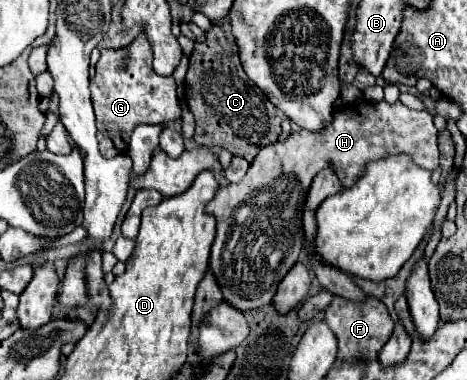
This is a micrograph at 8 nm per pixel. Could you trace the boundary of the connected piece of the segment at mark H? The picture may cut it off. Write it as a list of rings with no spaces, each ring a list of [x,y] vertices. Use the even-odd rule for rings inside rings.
[[[366,99],[354,101],[344,105],[338,113],[334,113],[334,121],[322,131],[322,133],[310,133],[310,131],[296,131],[284,141],[276,141],[254,157],[248,173],[244,179],[236,185],[224,185],[216,191],[214,199],[206,207],[208,215],[214,215],[216,223],[216,239],[212,243],[212,255],[210,255],[210,269],[216,277],[216,283],[220,285],[220,291],[224,295],[224,301],[228,301],[232,307],[244,311],[258,309],[260,305],[268,305],[284,279],[284,275],[294,267],[294,263],[300,261],[300,255],[304,251],[304,227],[302,227],[302,209],[306,201],[306,191],[310,189],[312,179],[318,171],[328,167],[328,161],[334,165],[338,179],[344,187],[352,187],[362,175],[368,163],[376,159],[384,159],[388,155],[400,155],[406,153],[412,157],[412,161],[428,171],[434,171],[438,167],[438,145],[436,145],[438,131],[434,127],[432,115],[428,111],[414,111],[402,105],[400,101],[390,105],[386,101],[372,103]]]

